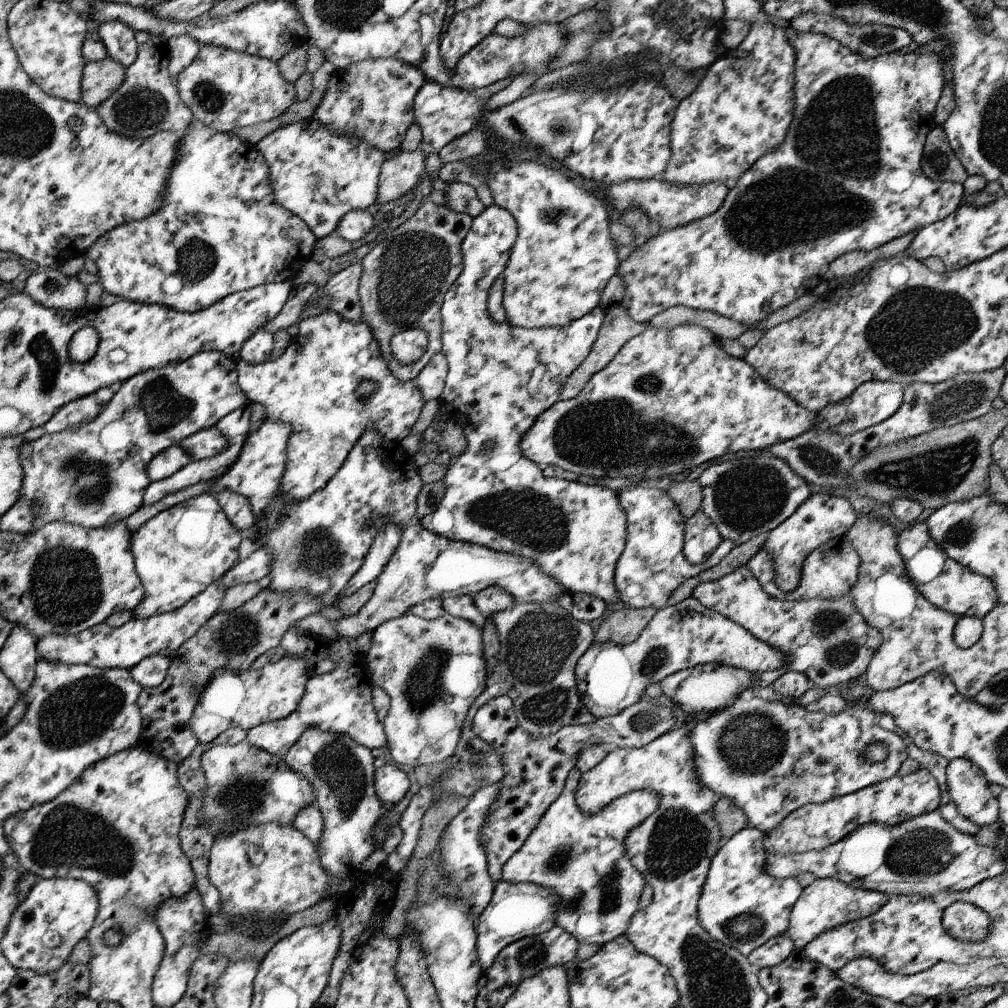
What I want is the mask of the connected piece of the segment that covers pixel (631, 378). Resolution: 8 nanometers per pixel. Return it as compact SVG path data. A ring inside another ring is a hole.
M685 324L676 326L674 329L656 329L648 325L644 332L638 334L629 340L616 353L616 356L610 362L591 376L586 382L584 388L578 396L573 399L562 400L554 404L548 411L544 411L542 416L533 425L530 431L523 437L521 441L521 449L524 454L532 459L536 464L547 466L559 466L564 470L570 470L574 474L580 476L590 475L597 479L610 477L616 479L620 477L635 476L636 479L648 478L670 478L676 474L684 472L688 468L696 468L700 464L706 464L710 460L722 458L724 454L734 454L734 452L742 450L742 452L750 452L750 450L765 450L774 447L775 444L786 442L787 440L796 438L802 433L813 428L813 424L817 419L817 413L806 410L801 407L788 393L768 384L760 373L745 361L745 358L738 358L729 355L725 351L721 338L712 333L709 329L698 325Z

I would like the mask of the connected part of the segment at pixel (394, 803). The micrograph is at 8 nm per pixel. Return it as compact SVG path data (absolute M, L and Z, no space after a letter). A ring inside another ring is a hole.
M385 764L375 769L375 793L381 802L390 802L392 808L398 808L398 802L406 796L408 776L395 764Z

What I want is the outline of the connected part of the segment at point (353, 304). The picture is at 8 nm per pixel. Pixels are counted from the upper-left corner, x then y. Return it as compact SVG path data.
M354 263L342 269L341 272L330 277L323 288L329 296L328 299L320 299L326 302L324 311L339 312L343 319L353 323L360 321L364 315L360 308L359 283L362 282L363 265Z

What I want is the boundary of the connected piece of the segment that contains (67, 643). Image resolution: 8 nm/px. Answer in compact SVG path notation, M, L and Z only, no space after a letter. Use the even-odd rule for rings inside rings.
M218 581L176 611L168 611L145 619L132 618L116 628L104 622L74 635L44 635L36 638L35 653L39 656L37 660L44 659L63 665L88 665L101 669L118 667L131 669L138 666L147 656L155 654L170 656L191 636L195 636L199 628L222 608L225 591L225 587Z

